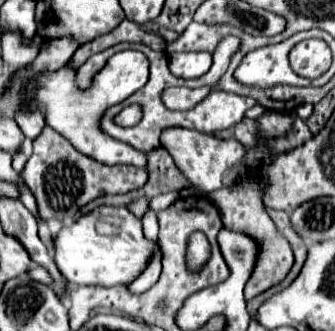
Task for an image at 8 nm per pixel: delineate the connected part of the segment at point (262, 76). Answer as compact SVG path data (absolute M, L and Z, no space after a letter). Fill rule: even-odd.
M291 36L284 42L246 54L236 70L236 78L256 88L268 88L274 84L302 86L302 76L292 72L288 59L290 50L300 41L292 40Z

